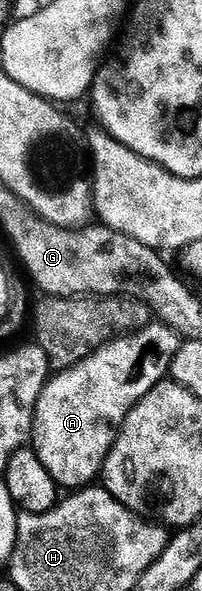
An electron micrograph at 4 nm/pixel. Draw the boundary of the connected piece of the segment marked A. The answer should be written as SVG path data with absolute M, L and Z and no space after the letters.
M153 323L140 332L133 333L131 337L109 341L74 368L49 376L38 399L30 445L35 449L42 467L50 471L61 490L81 490L85 486L91 486L101 476L104 463L112 454L116 438L128 418L128 413L155 385L159 385L169 376L172 360L180 350L181 344L180 334L171 326L167 323Z

